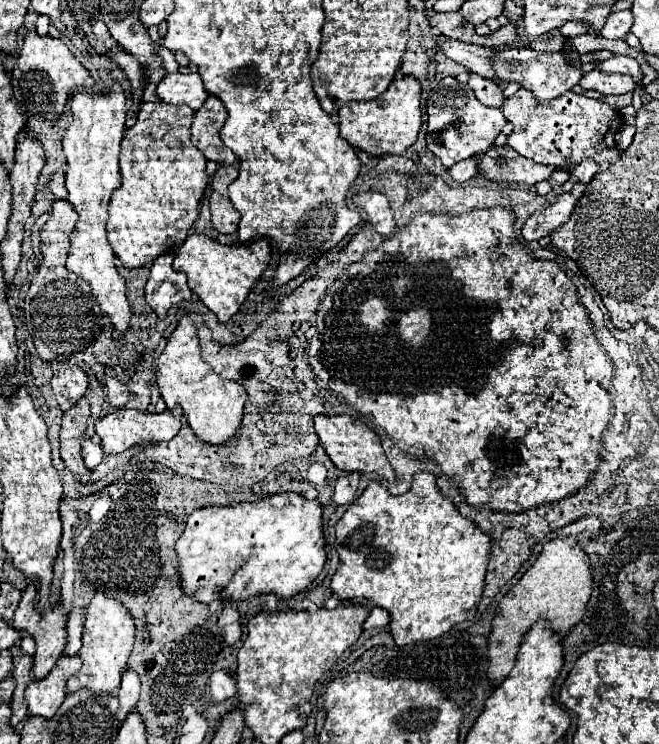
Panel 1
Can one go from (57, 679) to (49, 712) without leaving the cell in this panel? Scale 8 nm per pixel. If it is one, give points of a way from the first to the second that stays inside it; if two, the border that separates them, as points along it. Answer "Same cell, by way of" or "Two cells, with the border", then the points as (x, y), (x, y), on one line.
Same cell, by way of (46, 694)

